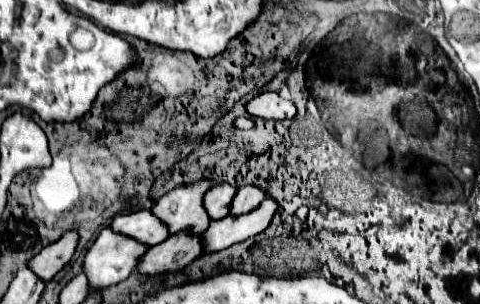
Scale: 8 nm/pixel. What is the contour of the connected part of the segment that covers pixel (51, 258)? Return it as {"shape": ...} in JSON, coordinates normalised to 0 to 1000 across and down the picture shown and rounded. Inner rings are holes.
{"shape":[[[156,757],[135,763],[119,796],[94,809],[77,842],[69,842],[56,862],[56,882],[69,901],[77,901],[85,921],[102,928],[148,855],[148,842],[156,836],[160,789],[165,789],[165,776],[160,776]]]}

